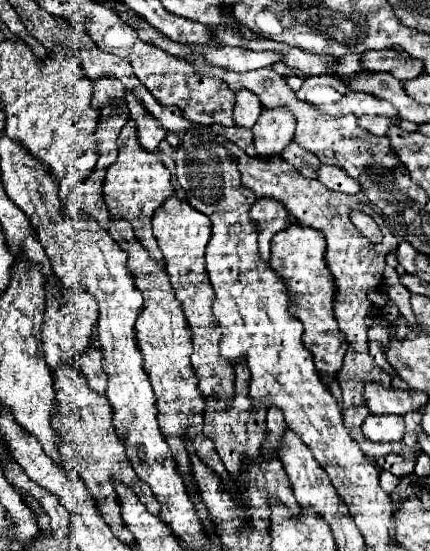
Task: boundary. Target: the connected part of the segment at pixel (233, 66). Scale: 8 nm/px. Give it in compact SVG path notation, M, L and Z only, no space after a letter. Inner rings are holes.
M191 46L191 48L205 54L209 64L223 66L235 72L247 72L247 70L273 66L275 62L283 58L281 52L249 50L249 48L239 48L239 46L221 46L221 50L201 50L199 46Z

